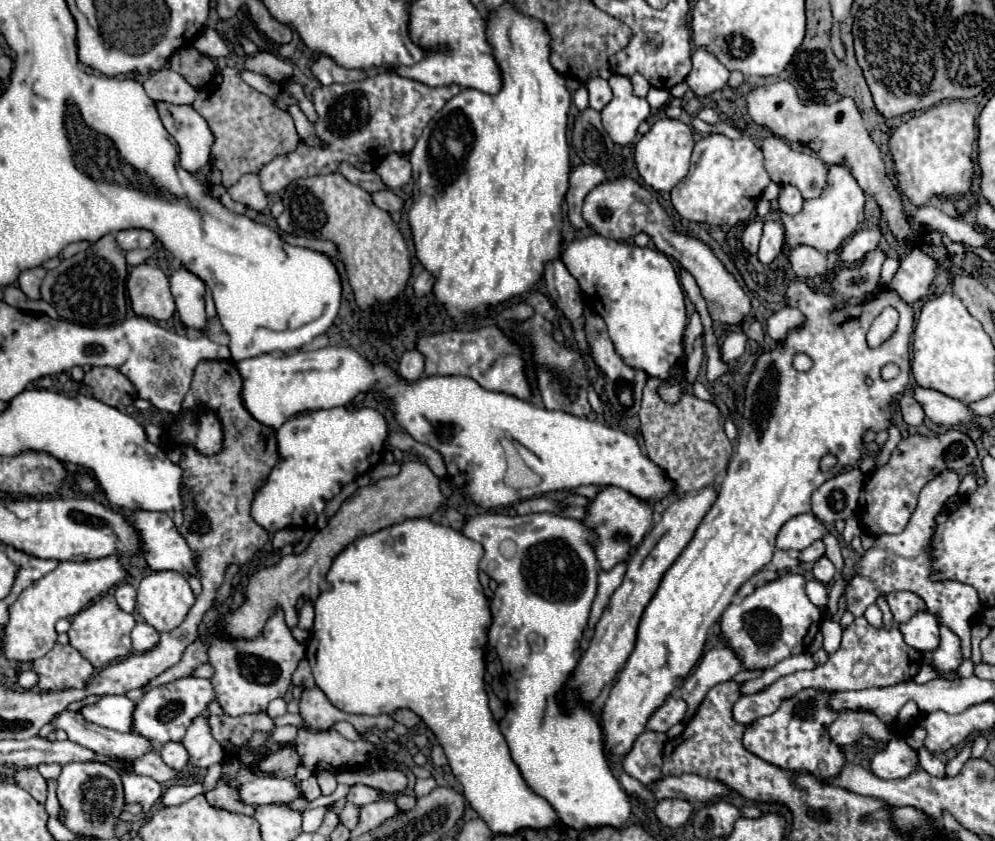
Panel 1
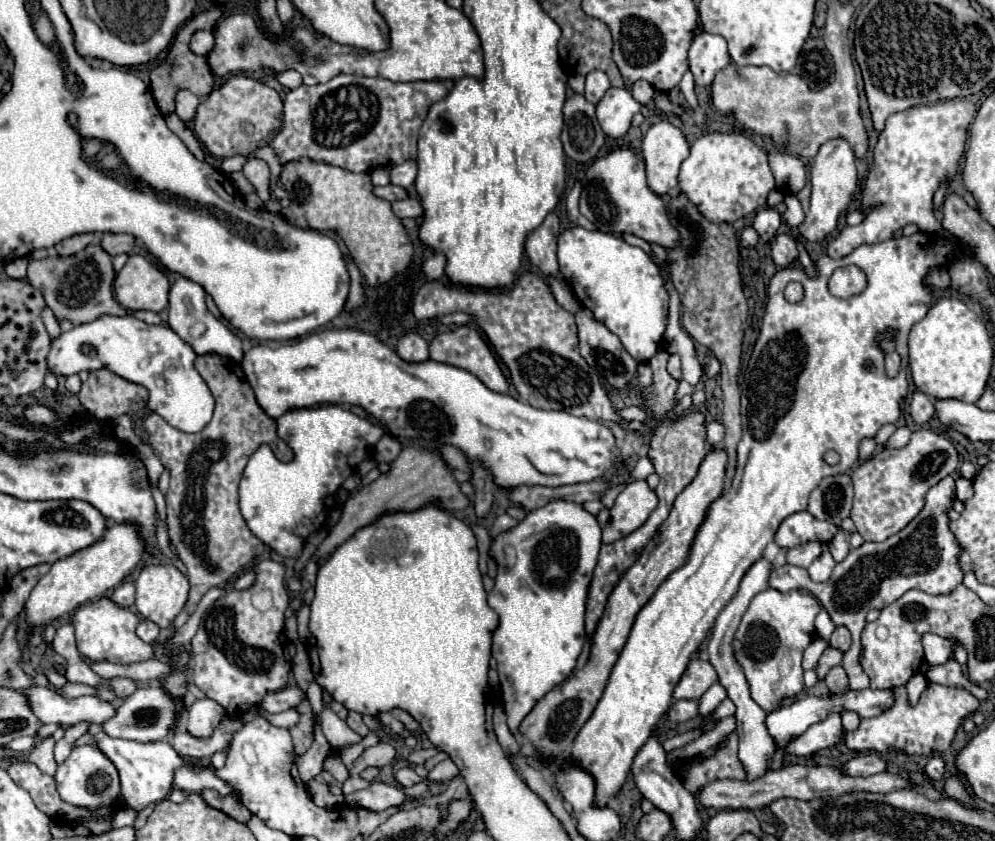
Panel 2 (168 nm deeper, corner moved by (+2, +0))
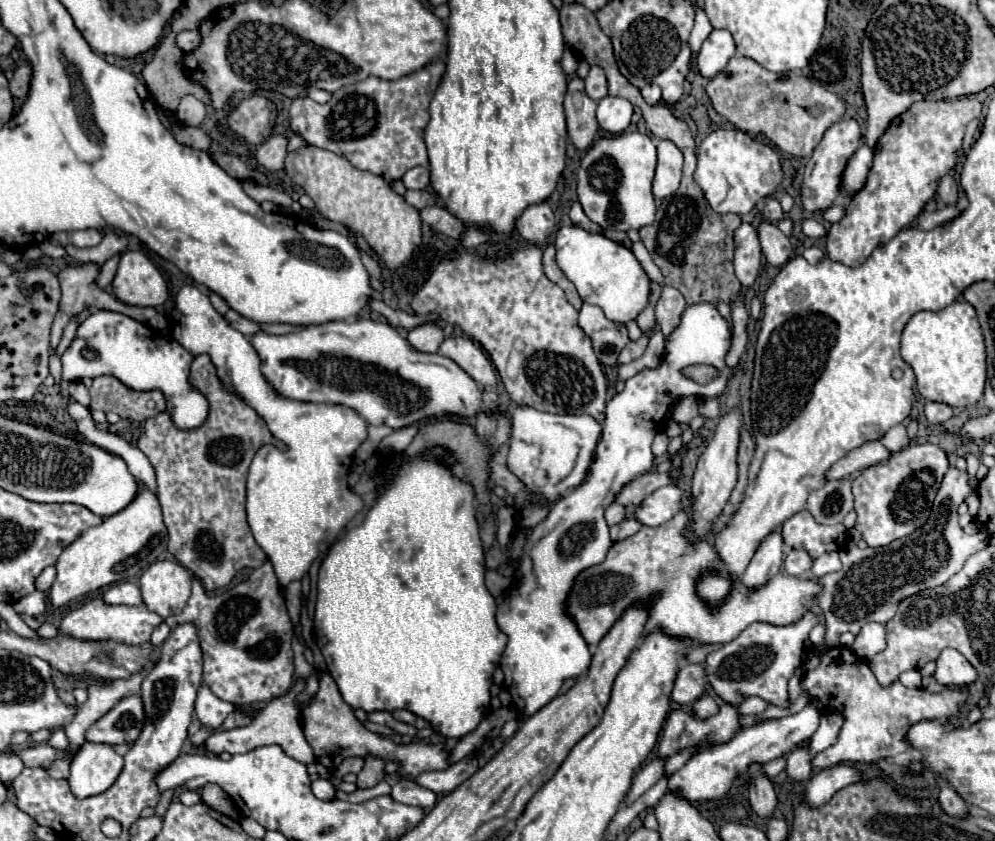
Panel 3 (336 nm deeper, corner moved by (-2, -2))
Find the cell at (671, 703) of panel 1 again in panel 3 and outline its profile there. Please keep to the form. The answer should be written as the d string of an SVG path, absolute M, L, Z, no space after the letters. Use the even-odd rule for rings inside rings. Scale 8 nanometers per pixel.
M701 696L695 704L693 704L693 712L695 712L695 716L699 716L699 718L711 718L711 716L715 716L717 712L719 712L719 706L717 706L717 702L711 698L711 696Z

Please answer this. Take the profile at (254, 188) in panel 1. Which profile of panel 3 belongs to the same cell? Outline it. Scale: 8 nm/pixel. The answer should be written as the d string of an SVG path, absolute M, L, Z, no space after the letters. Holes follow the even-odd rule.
M273 134L273 136L269 136L269 138L259 146L259 150L257 150L257 154L255 154L257 162L259 162L263 168L271 170L271 172L283 168L285 156L287 156L287 136L285 136L285 134Z

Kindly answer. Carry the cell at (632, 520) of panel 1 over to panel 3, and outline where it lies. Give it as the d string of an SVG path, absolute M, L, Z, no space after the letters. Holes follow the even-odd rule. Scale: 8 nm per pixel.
M663 486L655 490L635 512L635 518L645 526L661 526L683 510L683 490L679 486Z

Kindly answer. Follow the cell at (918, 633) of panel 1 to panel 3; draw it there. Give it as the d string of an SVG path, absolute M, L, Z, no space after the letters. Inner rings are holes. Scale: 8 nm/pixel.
M943 650L937 658L935 680L939 684L967 688L975 680L979 680L979 672L971 666L971 662L957 650Z

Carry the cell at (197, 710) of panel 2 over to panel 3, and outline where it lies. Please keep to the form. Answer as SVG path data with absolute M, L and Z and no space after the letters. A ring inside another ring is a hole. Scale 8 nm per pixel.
M201 686L199 694L197 694L197 702L195 702L195 714L197 714L197 720L203 724L203 726L221 726L221 722L227 718L229 712L233 712L233 704L225 702L225 700L219 700L211 690L209 686Z

